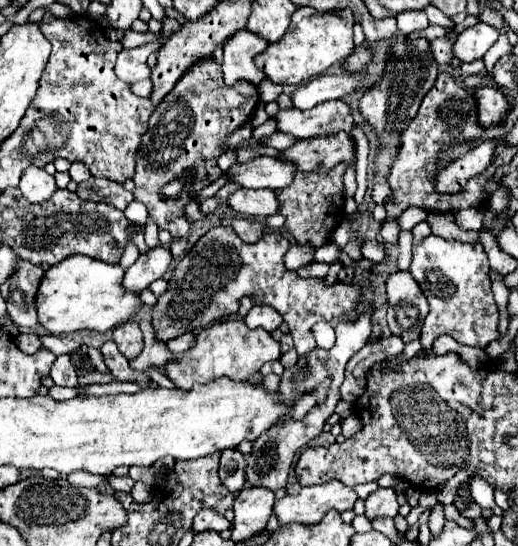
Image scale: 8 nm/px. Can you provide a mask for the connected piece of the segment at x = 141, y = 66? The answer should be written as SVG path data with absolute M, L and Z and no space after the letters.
M158 41L140 45L140 47L134 47L134 49L124 49L118 55L118 61L116 61L116 75L124 83L136 83L136 81L148 79L150 67L146 65L146 59L148 59L150 53L154 53L158 49L160 49Z

